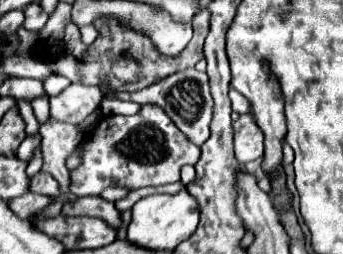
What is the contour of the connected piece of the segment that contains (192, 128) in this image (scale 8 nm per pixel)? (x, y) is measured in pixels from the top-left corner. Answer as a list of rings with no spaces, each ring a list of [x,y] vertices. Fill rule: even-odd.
[[[187,68],[183,72],[175,72],[175,74],[167,76],[167,80],[153,84],[145,90],[134,93],[120,92],[120,100],[139,102],[139,104],[157,104],[173,120],[173,124],[181,132],[185,132],[185,136],[197,146],[201,146],[209,136],[209,122],[213,116],[213,100],[211,100],[211,92],[209,92],[209,76],[205,72]]]

